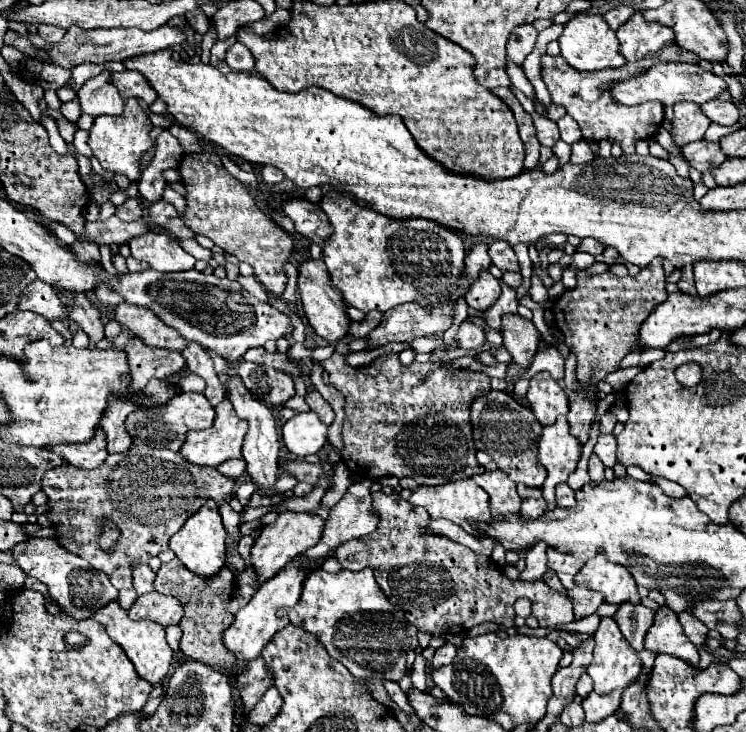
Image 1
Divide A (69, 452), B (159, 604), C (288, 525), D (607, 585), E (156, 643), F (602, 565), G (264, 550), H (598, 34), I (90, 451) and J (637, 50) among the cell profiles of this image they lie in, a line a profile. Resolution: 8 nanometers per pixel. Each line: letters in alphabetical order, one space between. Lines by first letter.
A I
B
C G
D F
E
H
J

